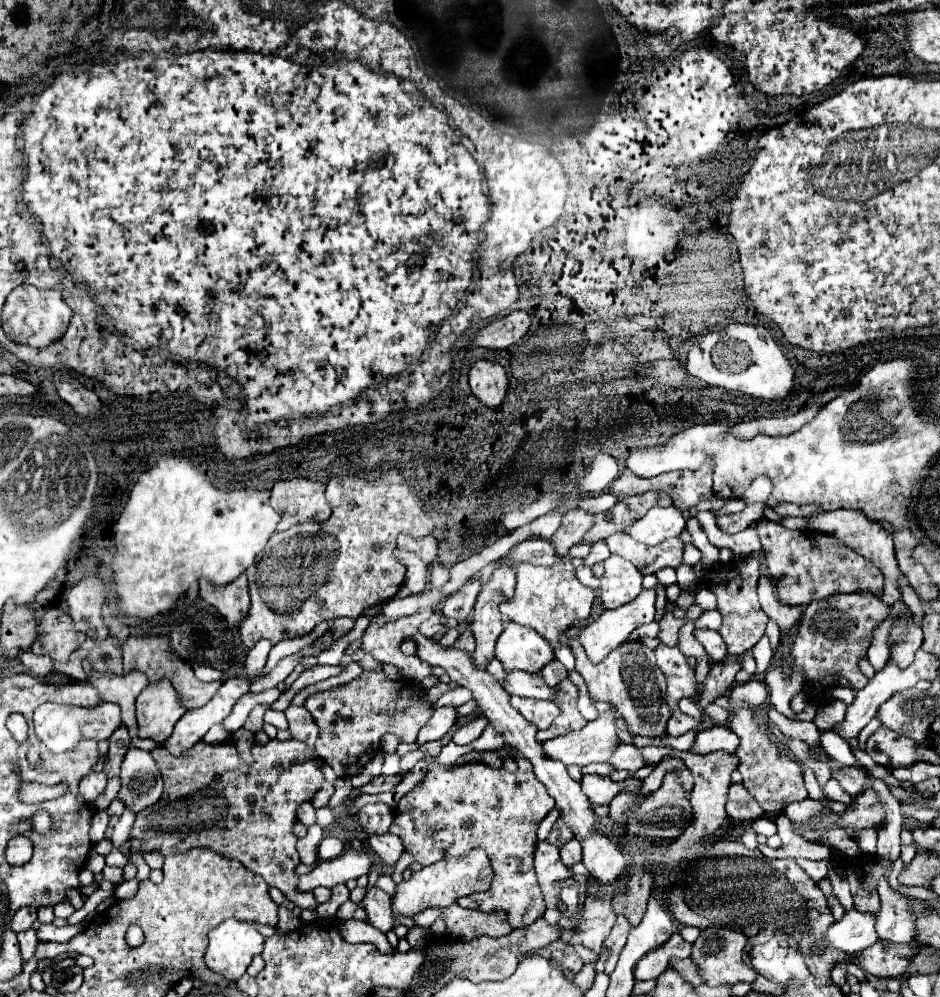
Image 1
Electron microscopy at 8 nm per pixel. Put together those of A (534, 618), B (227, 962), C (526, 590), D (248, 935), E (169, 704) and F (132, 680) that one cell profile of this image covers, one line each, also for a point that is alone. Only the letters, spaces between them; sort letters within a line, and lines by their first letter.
A C
B D
E
F

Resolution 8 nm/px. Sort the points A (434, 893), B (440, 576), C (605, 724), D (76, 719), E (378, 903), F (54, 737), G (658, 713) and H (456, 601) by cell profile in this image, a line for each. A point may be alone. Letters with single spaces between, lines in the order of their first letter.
A
B
C
D F
E
G
H

